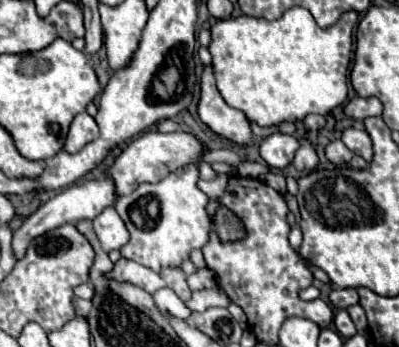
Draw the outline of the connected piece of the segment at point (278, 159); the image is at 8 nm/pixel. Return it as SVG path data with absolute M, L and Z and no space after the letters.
M273 133L265 137L259 147L261 157L273 169L285 169L293 161L297 149L299 149L299 141L293 135L285 135L285 133Z

